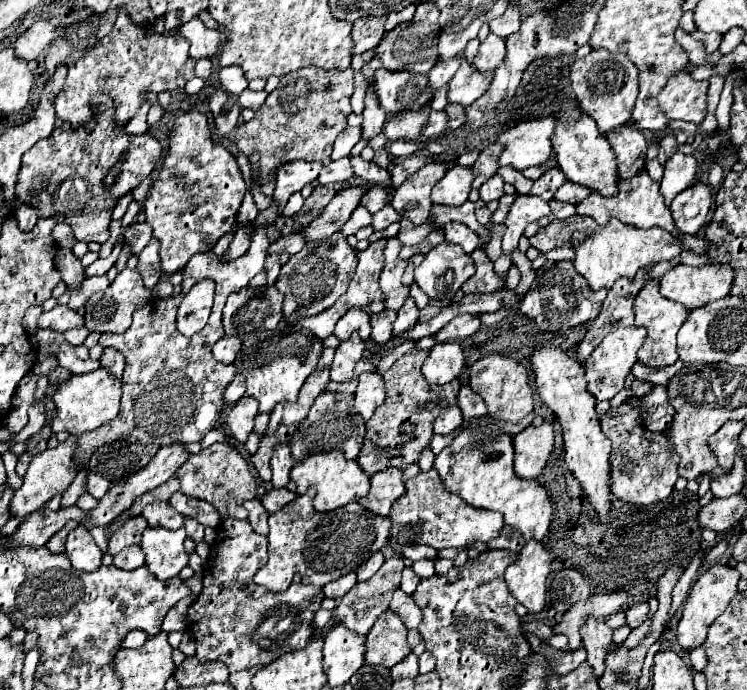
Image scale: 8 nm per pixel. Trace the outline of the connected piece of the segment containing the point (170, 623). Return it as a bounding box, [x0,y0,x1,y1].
[161,596,193,632]

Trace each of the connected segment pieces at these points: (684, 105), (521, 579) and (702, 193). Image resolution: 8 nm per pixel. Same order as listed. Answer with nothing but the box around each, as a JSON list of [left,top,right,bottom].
[[657,72,709,124],[505,540,551,614],[669,182,711,234]]

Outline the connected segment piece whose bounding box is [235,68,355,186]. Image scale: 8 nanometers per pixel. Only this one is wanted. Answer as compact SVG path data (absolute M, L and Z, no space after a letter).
M303 68L297 72L291 72L281 78L279 86L269 92L263 106L255 112L255 116L249 122L241 122L235 130L235 146L241 154L251 158L255 152L259 154L259 172L255 180L265 186L269 182L269 174L277 170L279 166L295 160L303 162L325 162L331 156L335 138L347 128L347 116L351 114L349 98L353 94L353 76L355 72L351 68L339 72L339 70L319 70L319 68Z

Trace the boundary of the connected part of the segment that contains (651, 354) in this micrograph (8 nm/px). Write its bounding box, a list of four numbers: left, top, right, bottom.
[635,280,687,366]

